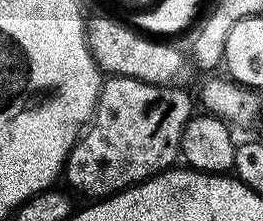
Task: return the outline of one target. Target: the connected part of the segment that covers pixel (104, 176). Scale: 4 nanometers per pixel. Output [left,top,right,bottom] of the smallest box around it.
[63,76,195,199]

